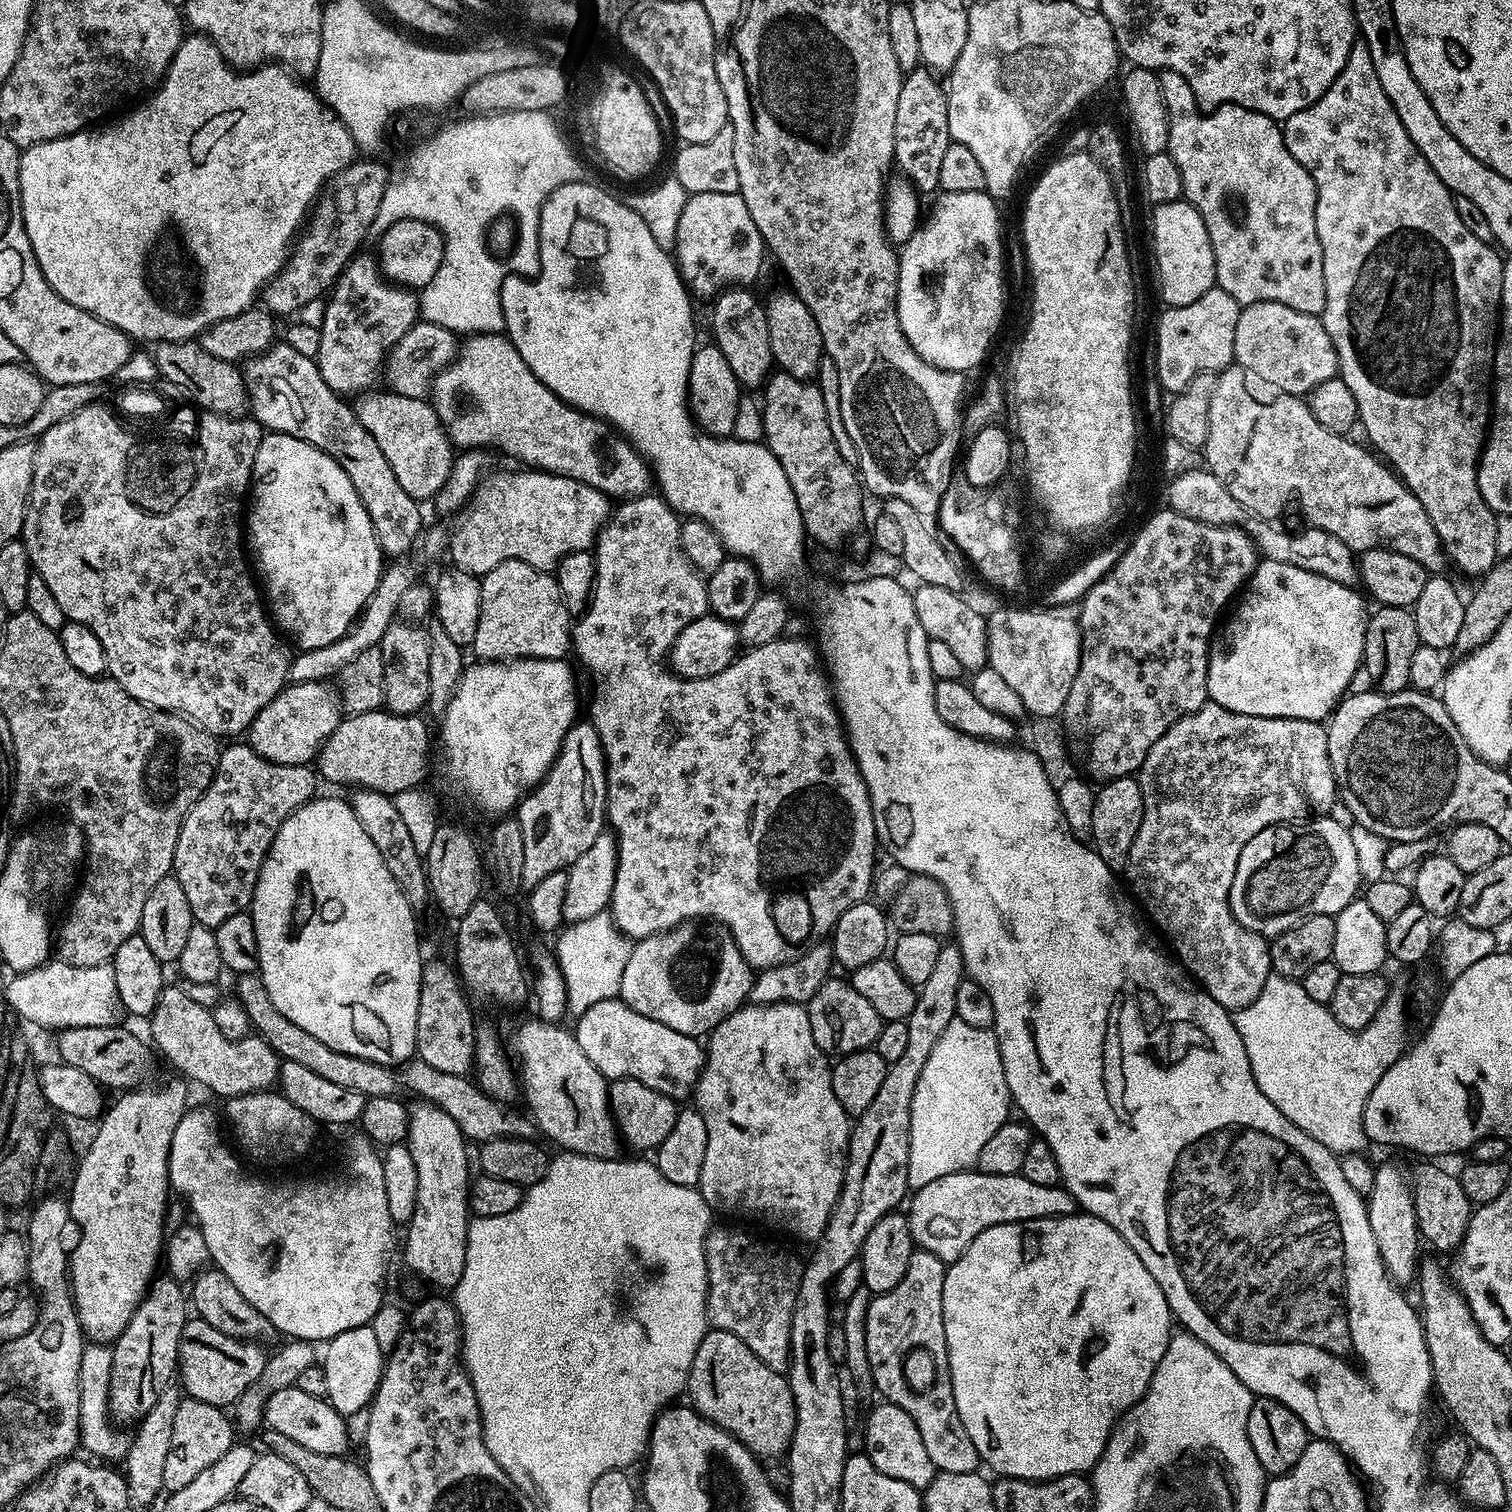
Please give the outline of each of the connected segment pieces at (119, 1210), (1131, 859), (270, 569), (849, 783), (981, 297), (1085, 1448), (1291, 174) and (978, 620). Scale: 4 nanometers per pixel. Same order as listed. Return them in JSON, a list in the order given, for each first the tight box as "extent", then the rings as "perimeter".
[{"extent":[66,1079,189,1345],"perimeter":[[[175,1079],[166,1081],[164,1088],[140,1086],[117,1095],[120,1097],[113,1104],[111,1101],[102,1119],[95,1125],[96,1133],[88,1144],[88,1153],[79,1157],[71,1177],[72,1193],[66,1196],[68,1218],[80,1231],[80,1237],[70,1248],[68,1257],[72,1302],[85,1337],[97,1344],[111,1345],[122,1330],[126,1330],[137,1306],[144,1300],[149,1284],[157,1275],[156,1263],[162,1260],[162,1249],[166,1244],[164,1215],[170,1201],[168,1150],[174,1130],[189,1107],[189,1085],[183,1079]]]},{"extent":[1126,702,1337,1010],"perimeter":[[[1206,702],[1197,712],[1192,712],[1189,716],[1183,716],[1178,722],[1174,722],[1170,726],[1170,730],[1166,730],[1166,734],[1162,734],[1162,738],[1158,738],[1158,742],[1154,742],[1154,746],[1150,746],[1150,754],[1146,754],[1146,758],[1142,762],[1138,779],[1142,790],[1144,813],[1142,822],[1138,826],[1138,834],[1134,838],[1134,846],[1130,846],[1128,855],[1126,877],[1128,876],[1129,882],[1132,883],[1131,895],[1135,897],[1143,911],[1144,908],[1148,911],[1147,919],[1153,925],[1156,923],[1172,939],[1173,949],[1171,948],[1171,951],[1174,953],[1175,959],[1184,965],[1188,975],[1210,994],[1210,998],[1214,998],[1214,1002],[1218,1002],[1223,1008],[1229,1010],[1245,1008],[1247,1004],[1254,1002],[1254,998],[1258,998],[1266,978],[1272,972],[1272,959],[1268,953],[1269,941],[1256,932],[1243,928],[1230,910],[1228,895],[1230,886],[1234,882],[1234,870],[1238,866],[1238,858],[1242,854],[1246,842],[1250,842],[1250,838],[1254,838],[1254,834],[1258,834],[1263,828],[1268,828],[1272,824],[1299,822],[1313,814],[1327,813],[1328,807],[1332,803],[1334,805],[1337,803],[1336,779],[1334,770],[1330,766],[1330,754],[1328,753],[1327,727],[1318,720],[1262,718],[1250,714],[1238,714],[1234,710],[1226,710],[1222,706]]]},{"extent":[246,432,386,649],"perimeter":[[[268,432],[260,437],[258,454],[254,454],[250,496],[250,507],[246,512],[246,544],[250,549],[250,560],[255,571],[257,573],[260,571],[265,576],[264,584],[262,580],[262,592],[266,597],[267,611],[281,633],[300,632],[301,649],[325,647],[326,642],[336,640],[352,627],[354,621],[363,612],[364,604],[370,598],[370,594],[374,594],[375,584],[379,582],[380,574],[386,567],[385,557],[380,551],[380,543],[376,541],[374,526],[370,522],[370,514],[366,514],[366,508],[362,506],[360,496],[354,490],[350,478],[341,467],[332,463],[330,454],[317,448],[310,448],[306,441],[281,432]]]},{"extent":[570,494,878,969],"perimeter":[[[645,494],[643,496],[634,496],[617,503],[614,511],[609,515],[608,521],[600,530],[600,535],[594,545],[594,559],[596,561],[596,577],[592,583],[592,594],[588,597],[588,606],[583,612],[579,613],[578,619],[572,625],[572,635],[570,637],[570,648],[580,659],[580,664],[586,671],[592,672],[592,680],[596,683],[596,689],[592,692],[592,701],[587,701],[586,712],[588,708],[587,719],[598,732],[600,745],[604,751],[604,774],[608,783],[608,806],[606,809],[606,824],[614,833],[617,844],[617,873],[614,876],[614,886],[610,903],[610,915],[612,921],[616,924],[616,929],[624,933],[625,936],[633,941],[645,940],[648,936],[655,936],[658,932],[665,932],[674,926],[683,924],[685,920],[700,920],[703,918],[708,922],[715,922],[724,925],[729,934],[734,938],[738,950],[748,959],[753,969],[773,968],[775,964],[785,964],[794,958],[798,958],[812,947],[821,938],[827,937],[832,929],[836,927],[839,916],[847,910],[848,907],[854,906],[860,901],[867,901],[870,893],[873,891],[874,869],[876,864],[876,852],[878,853],[878,841],[876,839],[876,827],[874,826],[874,814],[870,806],[870,794],[866,790],[866,782],[858,770],[858,762],[854,758],[851,746],[848,745],[848,737],[844,735],[844,725],[841,721],[839,711],[834,703],[834,697],[830,687],[829,677],[822,667],[821,657],[817,649],[807,644],[804,638],[777,638],[768,644],[763,644],[757,648],[747,649],[743,654],[737,655],[722,674],[710,674],[710,678],[694,678],[688,680],[685,676],[678,676],[670,671],[666,661],[669,659],[672,644],[682,634],[686,618],[695,617],[697,614],[704,614],[709,611],[708,606],[708,585],[705,577],[698,571],[695,566],[686,558],[686,554],[680,545],[680,525],[681,517],[668,507],[668,501],[659,494]]]},{"extent":[896,191,1004,373],"perimeter":[[[987,191],[971,192],[970,194],[954,194],[945,192],[935,197],[936,205],[932,208],[932,213],[923,217],[922,223],[917,228],[916,233],[910,237],[899,249],[898,259],[900,269],[898,270],[898,282],[896,283],[896,313],[898,322],[902,326],[902,332],[914,346],[914,350],[930,366],[941,368],[947,372],[971,373],[971,368],[976,368],[984,360],[984,355],[988,352],[988,347],[992,344],[992,339],[996,336],[996,331],[1000,328],[1000,323],[1004,320],[1004,244],[1000,241],[1000,212],[997,201],[988,195]]]},{"extent":[942,1214,1174,1482],"perimeter":[[[1073,1214],[1070,1216],[1047,1216],[1046,1218],[1038,1218],[1037,1220],[1019,1220],[1013,1224],[999,1224],[998,1226],[990,1226],[988,1232],[980,1232],[978,1238],[974,1238],[972,1247],[965,1248],[960,1253],[958,1259],[951,1261],[946,1268],[946,1279],[942,1286],[942,1314],[946,1321],[946,1346],[948,1347],[948,1369],[950,1370],[950,1378],[952,1379],[954,1390],[954,1406],[956,1413],[962,1416],[962,1426],[966,1426],[966,1434],[970,1434],[970,1442],[974,1442],[974,1450],[978,1450],[981,1461],[985,1465],[989,1464],[1000,1478],[1009,1480],[1031,1480],[1033,1482],[1043,1482],[1046,1480],[1056,1480],[1060,1476],[1075,1476],[1077,1474],[1091,1473],[1097,1462],[1100,1461],[1100,1455],[1104,1452],[1104,1447],[1108,1441],[1108,1436],[1112,1433],[1112,1429],[1116,1427],[1117,1420],[1124,1415],[1128,1409],[1141,1400],[1144,1393],[1148,1391],[1148,1383],[1152,1380],[1152,1375],[1156,1367],[1162,1362],[1162,1354],[1166,1354],[1166,1346],[1174,1335],[1174,1317],[1172,1311],[1168,1309],[1166,1302],[1166,1294],[1162,1294],[1162,1286],[1158,1286],[1158,1282],[1154,1282],[1154,1274],[1150,1274],[1150,1270],[1146,1270],[1146,1266],[1142,1266],[1142,1258],[1138,1258],[1138,1254],[1134,1254],[1134,1250],[1126,1243],[1118,1234],[1118,1230],[1114,1230],[1106,1222],[1102,1222],[1096,1216],[1087,1214]]]},{"extent":[1159,71,1326,316],"perimeter":[[[1161,71],[1159,78],[1170,126],[1167,153],[1180,167],[1182,186],[1184,187],[1183,199],[1195,206],[1198,214],[1202,214],[1202,222],[1206,222],[1206,234],[1210,234],[1210,246],[1214,250],[1216,284],[1222,290],[1226,290],[1226,294],[1230,294],[1230,298],[1237,300],[1241,306],[1258,302],[1278,302],[1282,306],[1290,306],[1299,312],[1320,316],[1326,306],[1326,286],[1322,278],[1322,246],[1318,242],[1318,230],[1316,229],[1316,187],[1310,174],[1298,162],[1298,158],[1294,158],[1294,154],[1290,154],[1290,150],[1286,150],[1281,125],[1277,121],[1271,120],[1266,114],[1258,114],[1254,110],[1243,108],[1237,104],[1221,104],[1218,108],[1203,112],[1198,107],[1194,94],[1190,90],[1186,78],[1182,78],[1182,74]]]},{"extent":[912,584,988,674],"perimeter":[[[920,584],[912,592],[914,614],[922,622],[929,640],[943,642],[962,662],[965,673],[971,674],[988,667],[988,622],[985,613],[980,613],[972,604],[967,604],[963,595],[942,590],[942,586]]]}]

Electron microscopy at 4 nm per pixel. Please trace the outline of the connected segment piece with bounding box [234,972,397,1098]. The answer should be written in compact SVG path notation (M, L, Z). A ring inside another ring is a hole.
M242 972L235 977L236 992L235 999L240 1001L246 1014L250 1018L255 1035L261 1036L264 1041L276 1052L281 1060L298 1062L314 1074L322 1074L322 1078L337 1083L338 1086L346 1086L346 1090L354 1090L358 1094L367 1097L391 1096L397 1090L396 1076L391 1067L372 1062L366 1058L358 1058L354 1054L342 1054L342 1050L334 1050L326 1046L326 1042L318 1042L314 1034L302 1030L302 1026L294 1026L274 1002L270 1002L270 994L266 994L266 986L262 978L256 972Z

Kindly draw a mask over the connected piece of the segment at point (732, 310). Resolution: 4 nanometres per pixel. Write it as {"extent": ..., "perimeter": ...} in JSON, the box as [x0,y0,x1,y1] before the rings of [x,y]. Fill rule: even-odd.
{"extent":[712,286,774,389],"perimeter":[[[744,286],[724,289],[715,297],[712,308],[712,336],[716,348],[722,350],[734,378],[745,389],[759,389],[767,381],[774,368],[770,350],[770,330],[766,322],[764,304],[756,301],[756,296]]]}

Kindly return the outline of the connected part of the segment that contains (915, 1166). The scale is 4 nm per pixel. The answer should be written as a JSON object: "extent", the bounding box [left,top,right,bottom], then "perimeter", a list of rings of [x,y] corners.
{"extent":[909,1019,1010,1190],"perimeter":[[[958,1019],[952,1020],[950,1026],[946,1026],[946,1030],[942,1030],[942,1038],[938,1038],[938,1042],[934,1042],[934,1050],[930,1050],[930,1058],[926,1058],[926,1066],[922,1066],[922,1074],[918,1074],[918,1086],[914,1086],[914,1102],[910,1106],[909,1189],[915,1190],[922,1186],[927,1186],[930,1182],[934,1182],[934,1178],[946,1178],[946,1174],[969,1171],[969,1169],[975,1165],[978,1154],[982,1154],[982,1146],[986,1146],[986,1141],[988,1141],[1003,1124],[1008,1123],[1010,1119],[1008,1108],[1010,1109],[1010,1097],[1008,1095],[1008,1087],[1006,1086],[1006,1074],[1002,1070],[1000,1044],[996,1040],[995,1031],[986,1028],[966,1026],[966,1022],[962,1022]]]}

